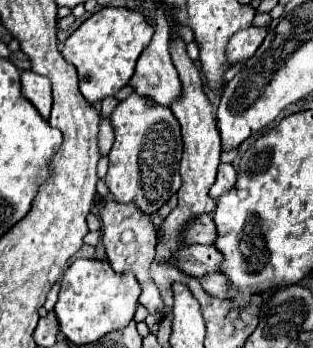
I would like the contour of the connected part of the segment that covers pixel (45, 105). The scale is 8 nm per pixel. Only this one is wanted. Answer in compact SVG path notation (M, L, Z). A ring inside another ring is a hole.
M22 71L20 83L22 83L22 97L36 107L42 119L48 119L52 109L52 89L48 79L44 79L34 71Z

